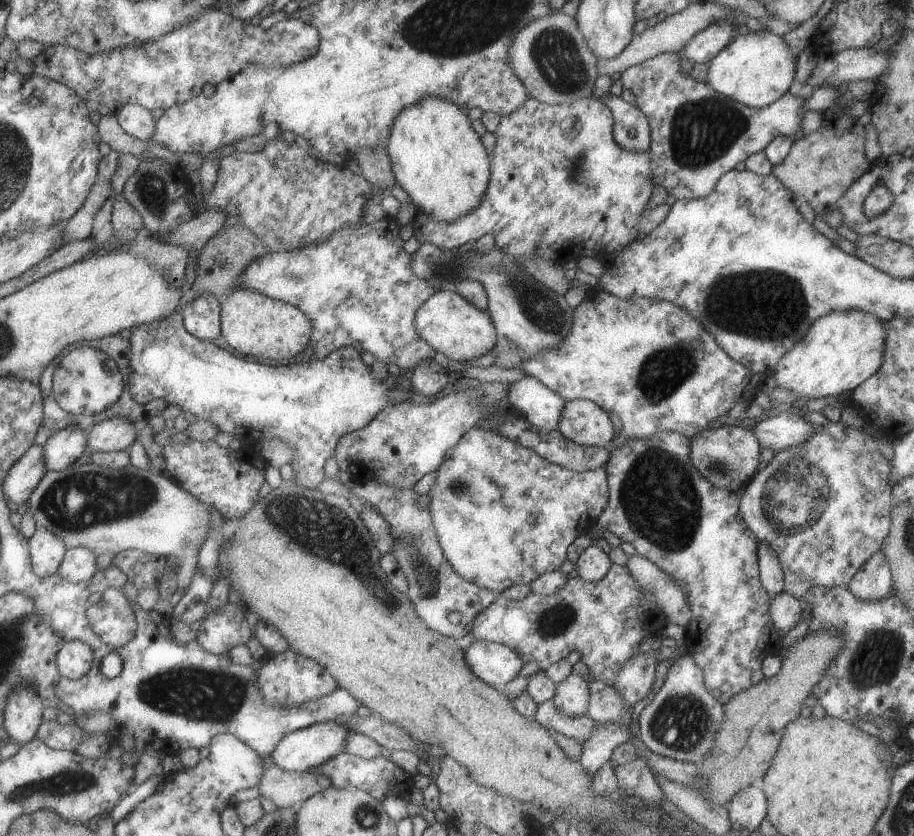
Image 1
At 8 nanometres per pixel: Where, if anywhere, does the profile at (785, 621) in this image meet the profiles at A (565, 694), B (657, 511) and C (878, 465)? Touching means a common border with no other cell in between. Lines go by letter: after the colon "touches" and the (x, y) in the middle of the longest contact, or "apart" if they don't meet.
A: apart
B: touches (771, 619)
C: touches (790, 593)

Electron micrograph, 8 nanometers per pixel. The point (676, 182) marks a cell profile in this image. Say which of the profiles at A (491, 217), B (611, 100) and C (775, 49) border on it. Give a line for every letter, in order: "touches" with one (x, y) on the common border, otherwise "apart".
A: touches (649, 167)
B: touches (648, 125)
C: touches (739, 101)

